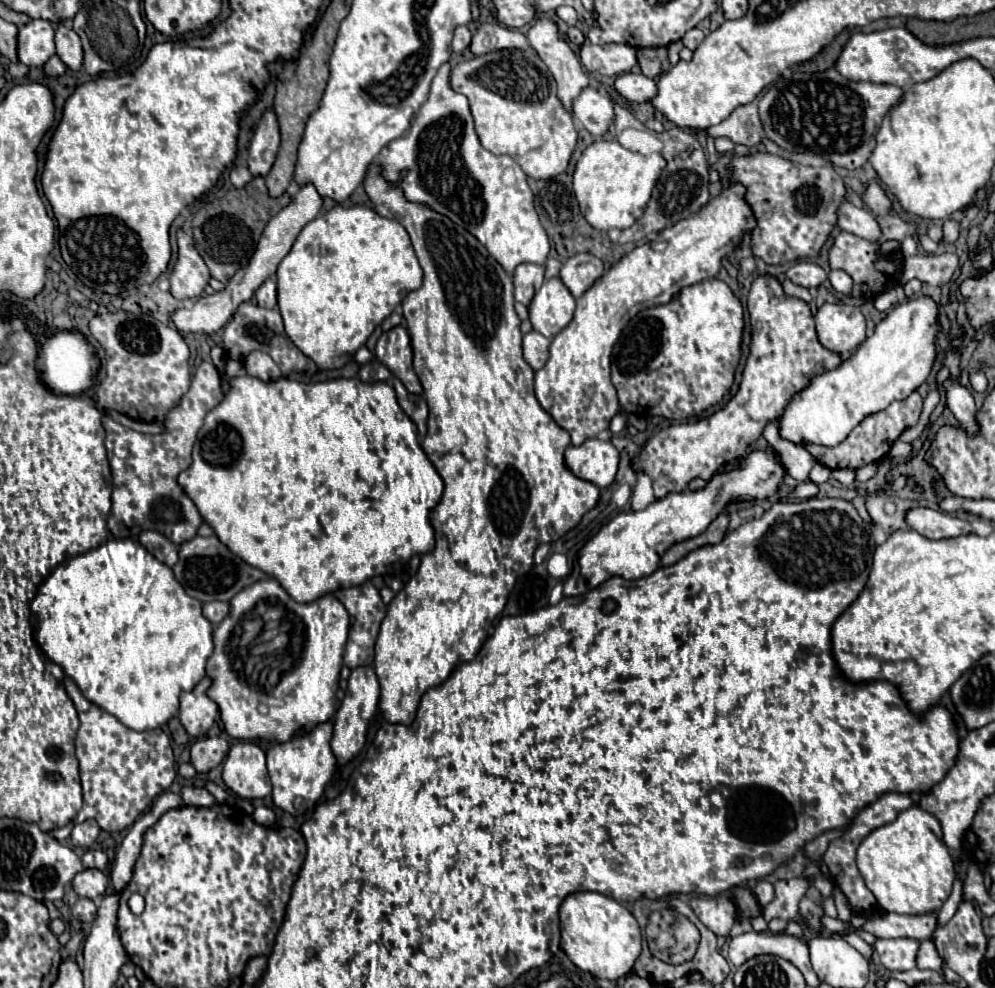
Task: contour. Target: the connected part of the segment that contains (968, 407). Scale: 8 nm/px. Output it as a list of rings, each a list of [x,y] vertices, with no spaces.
[[[952,375],[942,383],[942,387],[946,391],[946,405],[956,415],[962,429],[966,429],[970,435],[976,435],[978,433],[978,423],[974,419],[976,405],[970,391],[964,385],[960,385],[960,381]]]

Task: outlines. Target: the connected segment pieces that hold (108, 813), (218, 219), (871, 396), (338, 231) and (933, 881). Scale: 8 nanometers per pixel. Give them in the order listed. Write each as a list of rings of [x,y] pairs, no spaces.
[[[70,677],[64,679],[64,687],[80,717],[76,757],[80,761],[84,807],[72,823],[94,819],[102,831],[122,831],[130,827],[146,811],[146,807],[172,785],[176,777],[176,763],[170,737],[162,729],[138,733],[124,727],[116,717],[90,703]]]
[[[254,177],[242,189],[232,189],[224,197],[206,203],[192,219],[192,235],[196,241],[196,249],[208,265],[212,277],[222,283],[228,283],[238,269],[246,267],[256,251],[258,239],[268,219],[282,211],[290,201],[290,193],[272,199],[264,185],[264,177]]]
[[[920,297],[912,299],[908,303],[896,305],[884,321],[880,321],[874,329],[874,335],[868,337],[858,351],[834,371],[822,373],[810,381],[810,385],[798,393],[790,405],[786,407],[782,419],[780,419],[780,435],[788,441],[794,441],[802,445],[804,441],[818,443],[818,445],[828,445],[834,447],[846,439],[846,435],[870,413],[886,409],[892,401],[902,401],[910,395],[910,391],[916,391],[920,383],[926,381],[930,375],[930,367],[936,359],[936,347],[934,347],[934,337],[938,333],[938,307],[930,297]]]
[[[336,205],[334,209],[326,211],[326,213],[320,213],[314,221],[310,221],[298,235],[298,239],[294,241],[290,253],[280,261],[278,265],[278,309],[280,309],[280,315],[284,319],[284,327],[286,327],[286,335],[290,337],[290,341],[308,357],[312,359],[320,369],[342,369],[350,359],[352,355],[366,343],[366,339],[372,335],[374,327],[380,325],[392,311],[394,307],[414,289],[418,289],[422,285],[422,267],[414,255],[414,247],[410,243],[410,235],[406,233],[406,229],[394,221],[394,219],[386,219],[386,217],[380,217],[374,209],[370,207],[342,207],[342,205]]]
[[[920,807],[898,813],[896,821],[874,829],[858,847],[858,869],[866,887],[886,913],[926,915],[942,907],[956,879],[954,861],[942,841],[942,829],[934,815]]]

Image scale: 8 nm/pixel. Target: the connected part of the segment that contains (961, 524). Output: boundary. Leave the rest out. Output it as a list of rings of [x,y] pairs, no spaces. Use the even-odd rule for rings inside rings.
[[[914,507],[914,509],[908,509],[904,517],[910,529],[918,531],[920,535],[928,539],[946,539],[946,537],[958,537],[958,535],[972,533],[968,521],[958,519],[938,509]]]

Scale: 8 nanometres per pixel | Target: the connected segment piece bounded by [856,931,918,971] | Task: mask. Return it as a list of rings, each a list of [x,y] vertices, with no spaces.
[[[856,931],[856,933],[876,949],[880,963],[882,967],[886,967],[886,971],[910,971],[916,967],[918,941],[914,939],[874,939],[866,931]]]

